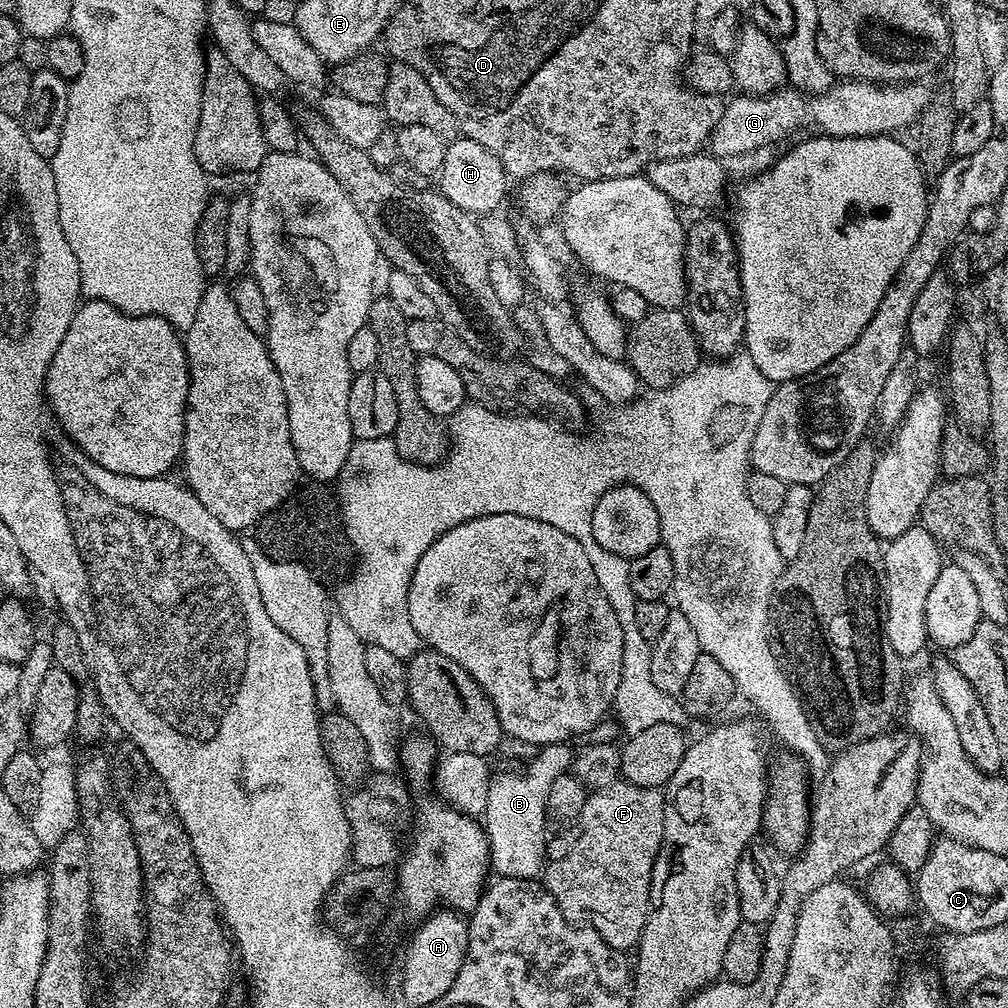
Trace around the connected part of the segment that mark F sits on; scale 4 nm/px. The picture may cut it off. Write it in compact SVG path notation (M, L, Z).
M621 778L616 783L606 786L605 788L597 788L588 792L586 802L582 806L582 814L580 815L580 826L576 833L576 841L561 860L548 860L546 867L542 872L542 883L547 888L550 895L554 898L554 902L558 902L558 910L562 910L565 918L572 921L573 924L587 926L593 928L599 936L606 941L612 948L621 950L632 950L639 945L640 935L644 929L644 923L648 921L648 910L654 895L654 885L652 883L652 871L654 870L654 862L656 855L660 849L662 842L662 834L664 833L664 794L661 789L647 788L646 786L634 786L629 784L627 780Z

